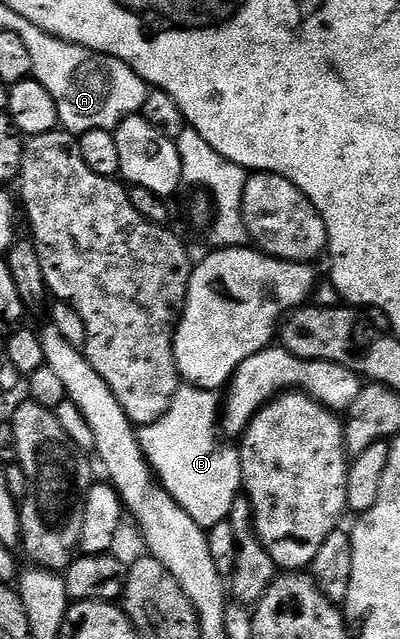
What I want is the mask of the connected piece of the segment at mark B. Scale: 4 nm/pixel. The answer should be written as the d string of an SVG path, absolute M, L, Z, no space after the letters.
M181 386L170 409L158 421L139 428L140 444L152 470L172 497L194 517L202 528L225 522L231 516L234 501L244 486L240 452L228 443L216 440L221 422L222 403L217 392L201 387Z

